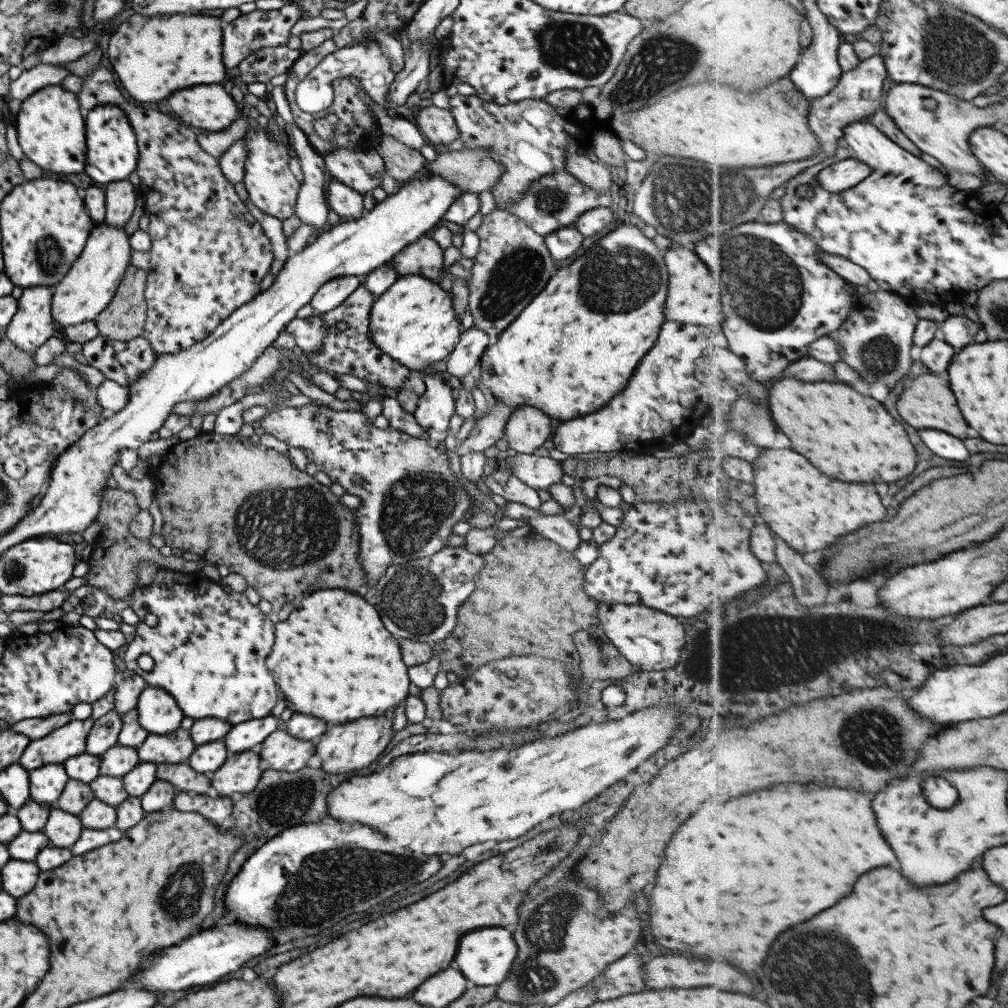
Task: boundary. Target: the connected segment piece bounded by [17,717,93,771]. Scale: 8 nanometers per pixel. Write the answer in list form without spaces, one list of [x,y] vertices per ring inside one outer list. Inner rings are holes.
[[[90,717],[84,720],[72,718],[47,736],[29,741],[17,763],[23,770],[30,771],[47,764],[62,764],[71,756],[84,754],[87,733],[92,724]]]

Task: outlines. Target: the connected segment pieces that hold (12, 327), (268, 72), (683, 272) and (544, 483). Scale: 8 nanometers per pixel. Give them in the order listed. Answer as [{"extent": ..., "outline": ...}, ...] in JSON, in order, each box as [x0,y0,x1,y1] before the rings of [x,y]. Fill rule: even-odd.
[{"extent":[5,286,55,352],"outline":[[[31,286],[23,288],[16,300],[16,311],[5,327],[5,339],[23,352],[35,350],[54,336],[55,328],[50,315],[52,288]]]},{"extent":[237,45,300,87],"outline":[[[285,45],[254,50],[237,64],[237,82],[242,87],[253,82],[269,82],[273,76],[286,73],[300,53],[300,49],[292,50]]]},{"extent":[663,247,726,327],"outline":[[[674,247],[663,254],[663,262],[667,268],[669,284],[667,284],[667,296],[663,302],[663,316],[665,320],[673,320],[688,325],[700,327],[723,327],[726,312],[723,312],[721,294],[723,294],[723,280],[713,280],[703,266],[703,262],[690,251],[681,247]],[[713,294],[719,294],[719,304],[713,304]]]},{"extent":[505,452,563,491],"outline":[[[511,452],[505,460],[511,474],[535,491],[546,490],[551,484],[557,484],[563,474],[558,461],[547,456]]]}]

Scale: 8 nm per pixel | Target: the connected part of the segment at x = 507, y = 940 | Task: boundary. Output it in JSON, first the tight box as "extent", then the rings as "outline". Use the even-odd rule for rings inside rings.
{"extent":[453,928,515,986],"outline":[[[483,928],[483,930],[473,930],[461,936],[457,944],[457,954],[453,958],[453,964],[461,972],[463,978],[469,980],[474,986],[494,986],[505,979],[511,961],[515,958],[515,944],[511,940],[511,934],[503,928]]]}

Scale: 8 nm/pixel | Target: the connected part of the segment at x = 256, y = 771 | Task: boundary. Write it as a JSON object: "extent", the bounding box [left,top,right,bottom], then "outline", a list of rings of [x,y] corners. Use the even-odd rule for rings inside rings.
{"extent":[209,750,263,797],"outline":[[[251,750],[231,753],[209,775],[210,793],[225,797],[230,797],[233,792],[249,794],[259,782],[263,768],[259,754]]]}

